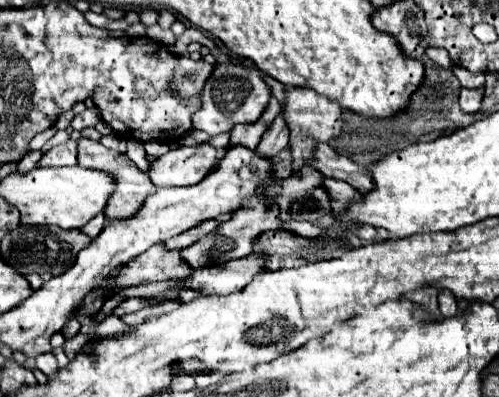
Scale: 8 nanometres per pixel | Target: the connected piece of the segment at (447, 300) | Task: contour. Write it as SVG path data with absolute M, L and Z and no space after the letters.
M439 291L439 309L443 315L453 315L457 313L457 299L453 297L451 291Z

